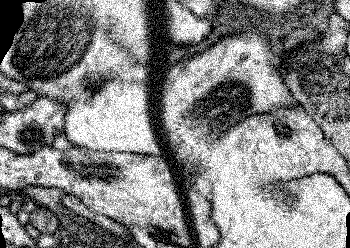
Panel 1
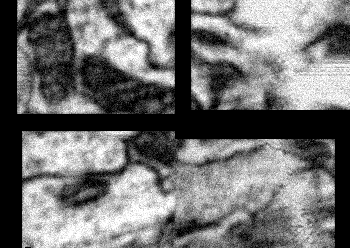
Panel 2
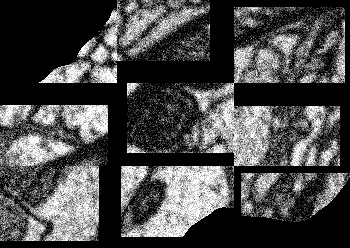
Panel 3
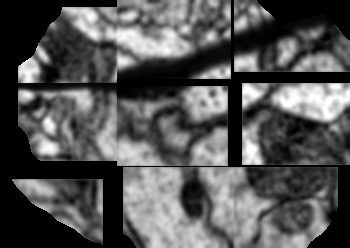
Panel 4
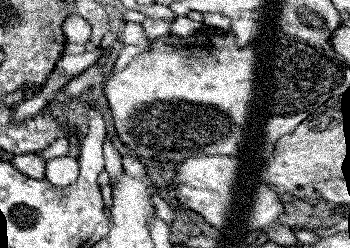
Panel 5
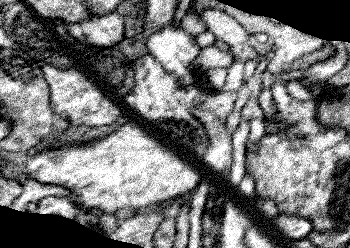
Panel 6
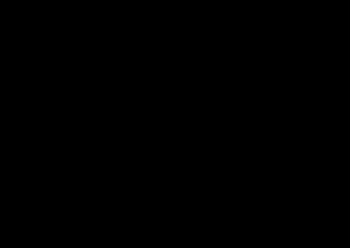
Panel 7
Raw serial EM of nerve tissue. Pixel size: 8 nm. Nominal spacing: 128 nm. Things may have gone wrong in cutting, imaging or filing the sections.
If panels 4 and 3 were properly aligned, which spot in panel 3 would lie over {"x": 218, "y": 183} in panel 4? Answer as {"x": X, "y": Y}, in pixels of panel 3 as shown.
{"x": 128, "y": 178}

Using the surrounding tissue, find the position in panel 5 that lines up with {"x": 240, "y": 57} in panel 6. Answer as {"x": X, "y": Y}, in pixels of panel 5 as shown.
{"x": 144, "y": 21}

